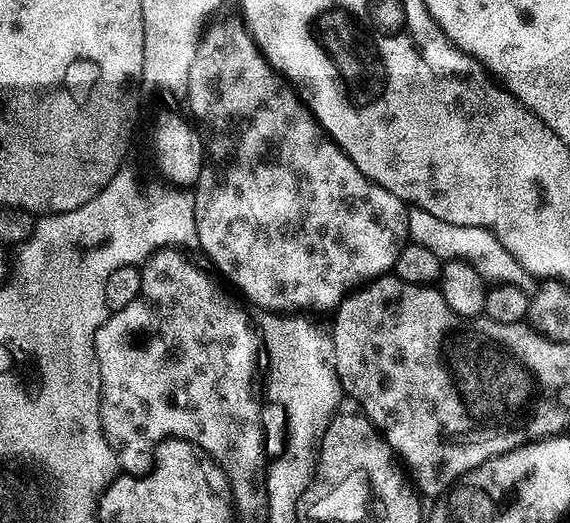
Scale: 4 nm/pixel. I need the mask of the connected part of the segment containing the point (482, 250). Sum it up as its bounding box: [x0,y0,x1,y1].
[407,206,537,296]

